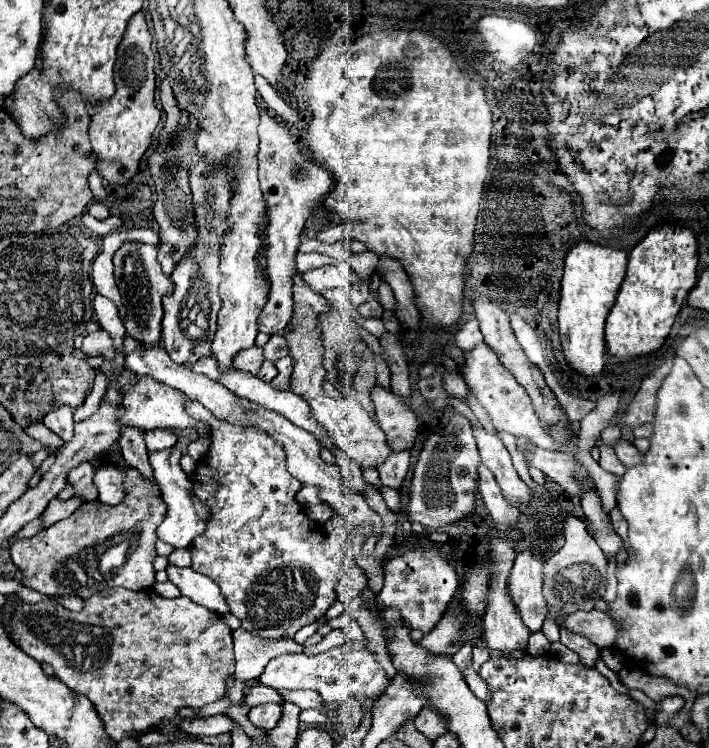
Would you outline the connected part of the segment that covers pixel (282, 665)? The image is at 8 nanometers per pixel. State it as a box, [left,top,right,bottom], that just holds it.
[260,644,392,712]

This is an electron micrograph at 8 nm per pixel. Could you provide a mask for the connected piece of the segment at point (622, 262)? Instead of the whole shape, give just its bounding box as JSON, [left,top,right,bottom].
[558,240,628,376]

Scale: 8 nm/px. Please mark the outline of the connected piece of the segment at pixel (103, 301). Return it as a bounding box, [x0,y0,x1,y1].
[94,294,126,360]

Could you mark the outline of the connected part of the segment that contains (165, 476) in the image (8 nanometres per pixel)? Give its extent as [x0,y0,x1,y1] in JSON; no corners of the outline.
[150,448,210,548]

